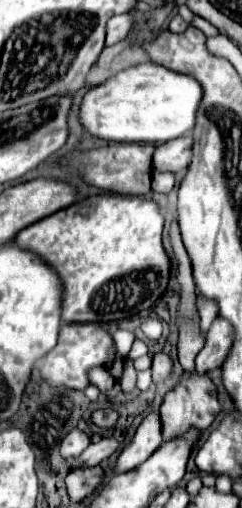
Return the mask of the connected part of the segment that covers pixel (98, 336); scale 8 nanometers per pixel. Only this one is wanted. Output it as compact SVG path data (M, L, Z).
M65 323L59 333L59 343L39 361L37 369L43 381L53 389L85 391L91 385L89 371L93 367L107 367L109 353L113 347L113 337L99 323Z

